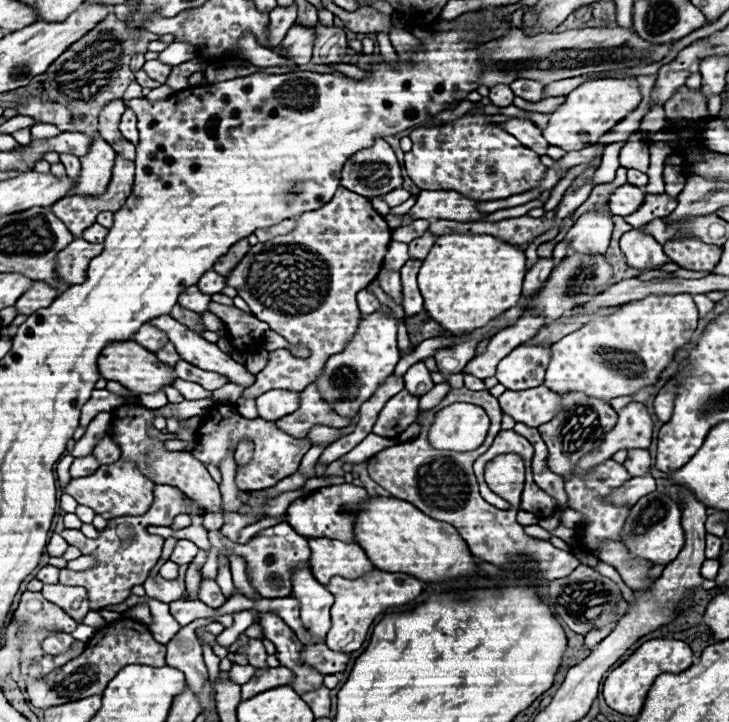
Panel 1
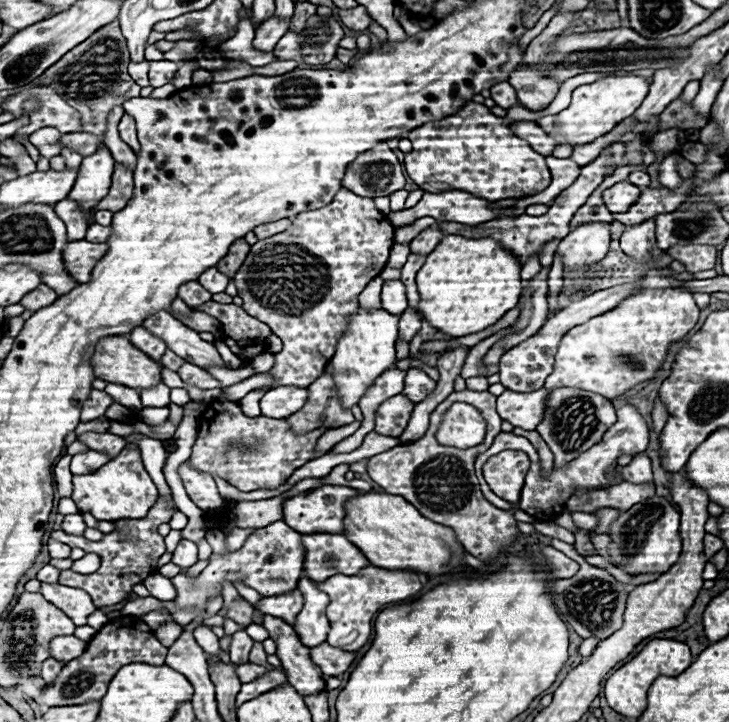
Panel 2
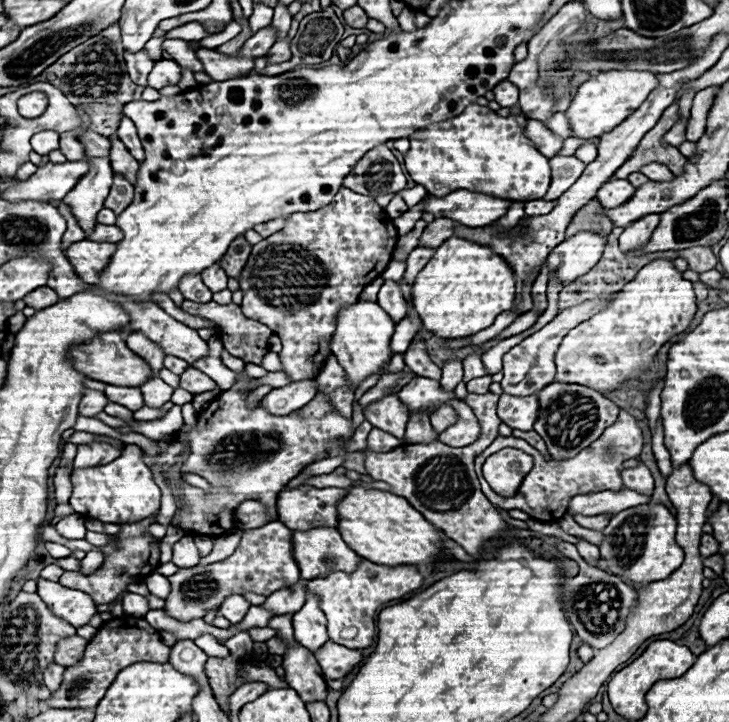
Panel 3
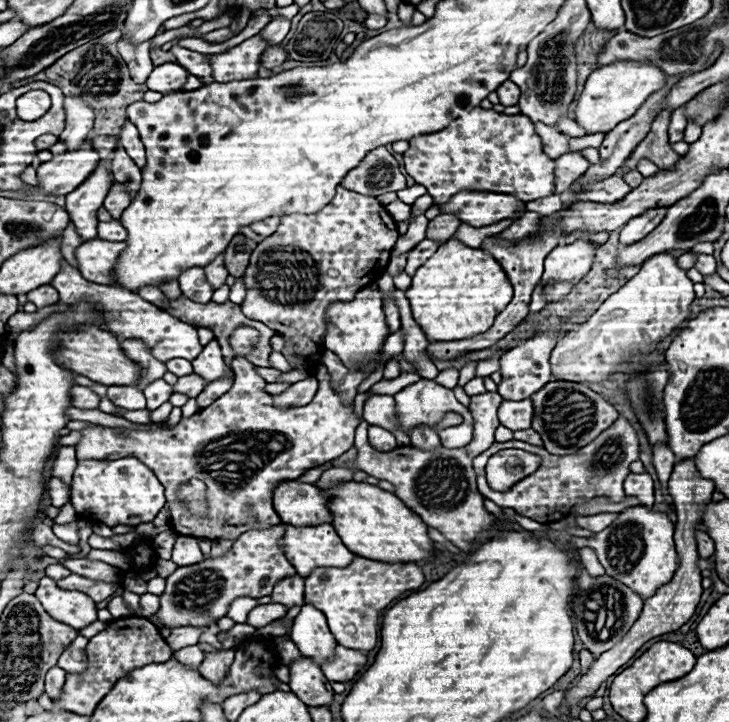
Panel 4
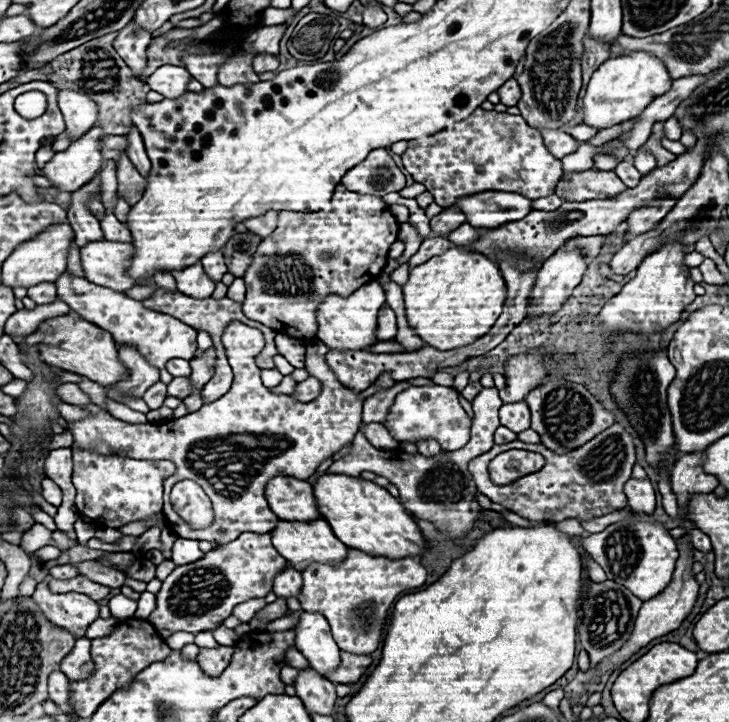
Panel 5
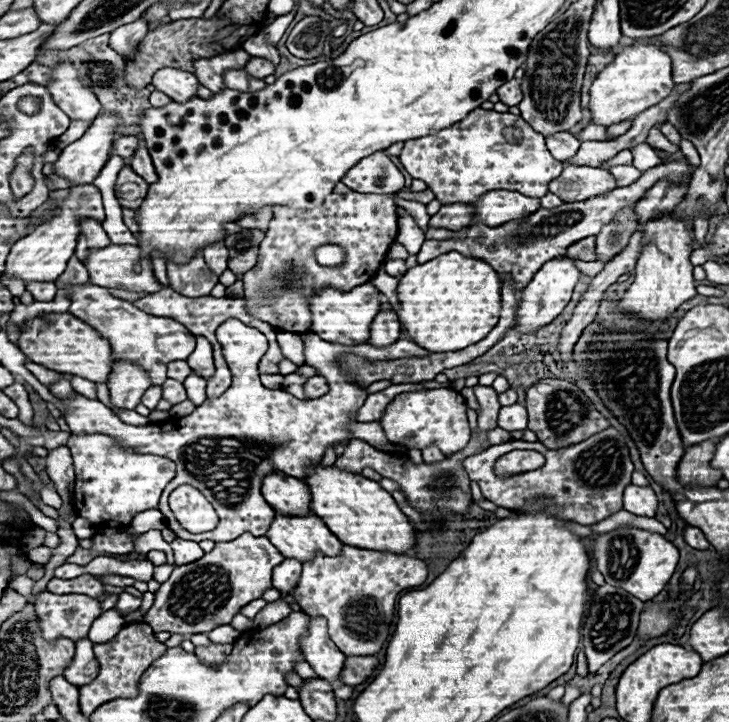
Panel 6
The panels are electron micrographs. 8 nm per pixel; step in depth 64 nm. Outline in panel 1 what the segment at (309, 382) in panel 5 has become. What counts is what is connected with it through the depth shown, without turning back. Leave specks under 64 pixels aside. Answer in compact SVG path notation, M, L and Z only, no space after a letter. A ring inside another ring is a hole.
M270 390L256 398L258 418L262 420L278 420L298 408L298 394L286 390Z

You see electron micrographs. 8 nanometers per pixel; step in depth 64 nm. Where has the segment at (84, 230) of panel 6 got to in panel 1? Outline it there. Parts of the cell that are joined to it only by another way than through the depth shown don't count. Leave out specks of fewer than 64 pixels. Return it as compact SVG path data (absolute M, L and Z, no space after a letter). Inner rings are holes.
M94 134L88 154L80 158L82 172L76 186L76 194L102 194L106 182L110 180L114 156L116 152L112 150L112 146L98 134Z

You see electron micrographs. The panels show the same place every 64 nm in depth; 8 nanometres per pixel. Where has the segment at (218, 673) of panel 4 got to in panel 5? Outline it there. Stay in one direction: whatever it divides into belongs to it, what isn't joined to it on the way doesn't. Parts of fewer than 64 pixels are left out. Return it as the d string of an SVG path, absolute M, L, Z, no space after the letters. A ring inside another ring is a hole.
M218 646L218 648L202 648L198 654L198 664L204 670L204 674L216 678L224 672L224 668L230 664L234 648L230 646Z

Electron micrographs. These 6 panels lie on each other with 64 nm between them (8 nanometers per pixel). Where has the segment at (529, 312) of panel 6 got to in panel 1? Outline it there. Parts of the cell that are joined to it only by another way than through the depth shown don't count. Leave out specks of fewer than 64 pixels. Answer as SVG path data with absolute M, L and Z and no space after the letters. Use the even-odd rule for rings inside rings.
M596 208L584 212L566 234L566 240L570 242L568 252L574 250L586 254L604 254L610 244L610 234L612 234L610 208L604 210Z

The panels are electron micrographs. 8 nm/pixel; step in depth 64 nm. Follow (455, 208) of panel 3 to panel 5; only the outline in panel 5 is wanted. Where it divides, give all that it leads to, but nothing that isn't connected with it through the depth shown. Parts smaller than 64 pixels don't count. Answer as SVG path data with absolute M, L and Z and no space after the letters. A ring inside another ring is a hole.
M478 192L462 196L454 204L466 216L466 222L474 228L498 228L506 222L524 218L532 210L532 200L514 192Z

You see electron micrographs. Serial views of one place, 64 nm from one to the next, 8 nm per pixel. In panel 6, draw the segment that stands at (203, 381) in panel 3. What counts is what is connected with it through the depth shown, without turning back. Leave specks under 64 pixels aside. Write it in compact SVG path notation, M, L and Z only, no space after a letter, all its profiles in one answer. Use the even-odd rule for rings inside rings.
M168 378L168 380L162 384L162 398L164 398L164 400L170 400L172 404L184 402L184 400L186 400L186 388L184 388L184 384L178 382L178 380L170 380L170 378Z

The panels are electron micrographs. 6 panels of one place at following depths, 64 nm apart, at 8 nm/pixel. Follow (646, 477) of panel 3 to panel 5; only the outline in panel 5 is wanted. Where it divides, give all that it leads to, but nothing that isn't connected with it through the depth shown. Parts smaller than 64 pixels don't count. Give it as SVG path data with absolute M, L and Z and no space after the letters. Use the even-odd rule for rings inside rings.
M630 478L624 486L624 492L628 496L628 508L634 510L642 510L644 514L652 514L654 506L656 506L656 496L654 496L654 488L652 482L646 480L636 480Z

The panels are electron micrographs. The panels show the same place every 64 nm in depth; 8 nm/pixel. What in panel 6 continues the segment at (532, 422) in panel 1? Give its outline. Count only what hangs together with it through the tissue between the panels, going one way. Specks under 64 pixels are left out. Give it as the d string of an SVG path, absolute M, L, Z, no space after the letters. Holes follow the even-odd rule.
M522 404L502 406L502 408L500 408L498 426L504 428L504 430L508 430L508 432L526 430L526 426L528 426L528 410L526 410Z

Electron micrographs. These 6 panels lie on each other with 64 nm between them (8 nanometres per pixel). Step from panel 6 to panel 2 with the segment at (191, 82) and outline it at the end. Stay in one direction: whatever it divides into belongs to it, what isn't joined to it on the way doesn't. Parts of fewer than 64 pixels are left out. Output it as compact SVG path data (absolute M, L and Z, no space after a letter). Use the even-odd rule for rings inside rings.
M154 60L154 62L148 62L148 66L150 66L150 72L148 72L150 74L150 84L154 88L172 82L172 78L178 70L178 64L168 62L168 60Z

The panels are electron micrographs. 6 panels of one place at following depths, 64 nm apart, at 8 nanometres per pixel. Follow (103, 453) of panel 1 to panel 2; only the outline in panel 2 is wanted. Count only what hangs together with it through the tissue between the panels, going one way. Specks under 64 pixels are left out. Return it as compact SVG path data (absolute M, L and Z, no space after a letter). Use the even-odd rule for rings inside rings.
M84 432L82 436L78 436L78 440L86 442L88 446L92 446L92 450L98 452L106 452L110 458L114 458L118 452L124 450L126 442L122 442L122 436L114 436L114 434L96 434L96 432Z

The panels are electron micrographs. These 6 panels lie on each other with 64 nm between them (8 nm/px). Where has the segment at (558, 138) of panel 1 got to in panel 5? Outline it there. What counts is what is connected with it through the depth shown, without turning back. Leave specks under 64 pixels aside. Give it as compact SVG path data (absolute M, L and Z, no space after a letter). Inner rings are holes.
M646 52L610 58L592 74L588 82L586 96L582 100L584 124L596 130L604 130L630 118L636 118L656 96L670 90L670 82L672 78L668 76L666 66L662 66L658 58Z

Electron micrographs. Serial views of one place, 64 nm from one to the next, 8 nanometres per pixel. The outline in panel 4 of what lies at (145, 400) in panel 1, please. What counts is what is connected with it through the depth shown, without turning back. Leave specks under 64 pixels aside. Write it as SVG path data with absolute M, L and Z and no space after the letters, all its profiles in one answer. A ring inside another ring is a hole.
M162 378L156 380L156 382L150 382L146 388L144 388L144 396L146 396L146 402L148 402L148 410L156 410L160 404L168 402L172 394L172 386L166 384Z

